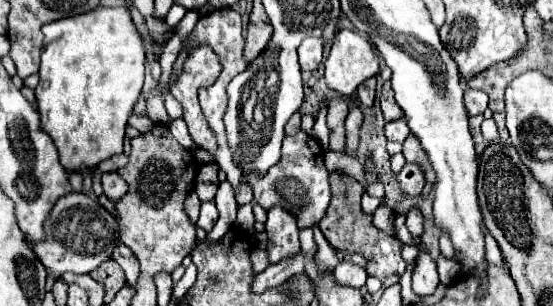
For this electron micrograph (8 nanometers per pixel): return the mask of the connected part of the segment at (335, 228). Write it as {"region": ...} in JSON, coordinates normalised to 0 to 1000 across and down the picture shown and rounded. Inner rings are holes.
{"region":[[[606,556],[595,575],[595,601],[599,601],[599,667],[595,667],[584,719],[577,725],[577,745],[588,765],[588,778],[595,784],[595,797],[606,817],[653,824],[664,843],[664,895],[685,908],[696,941],[707,928],[718,928],[725,895],[732,889],[732,856],[725,843],[725,791],[707,778],[703,765],[682,752],[671,725],[675,706],[664,706],[653,693],[656,614],[642,582],[627,575],[624,562]]]}

